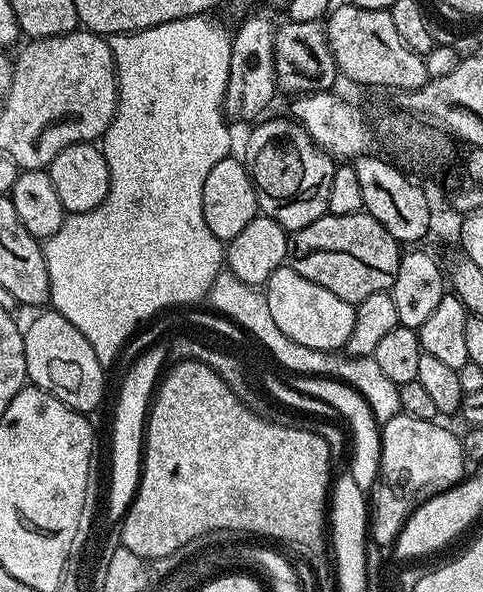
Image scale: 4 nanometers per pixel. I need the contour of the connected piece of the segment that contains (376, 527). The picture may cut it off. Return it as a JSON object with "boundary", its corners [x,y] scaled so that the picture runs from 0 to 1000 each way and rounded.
{"boundary":[[[834,696],[789,713],[791,767],[778,824],[762,846],[762,907],[793,931],[814,922],[845,877],[878,848],[967,804],[954,736],[907,716],[905,709],[853,708]]]}

